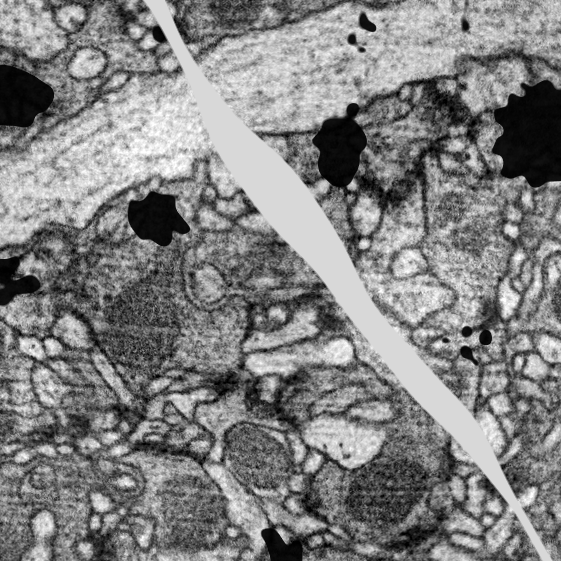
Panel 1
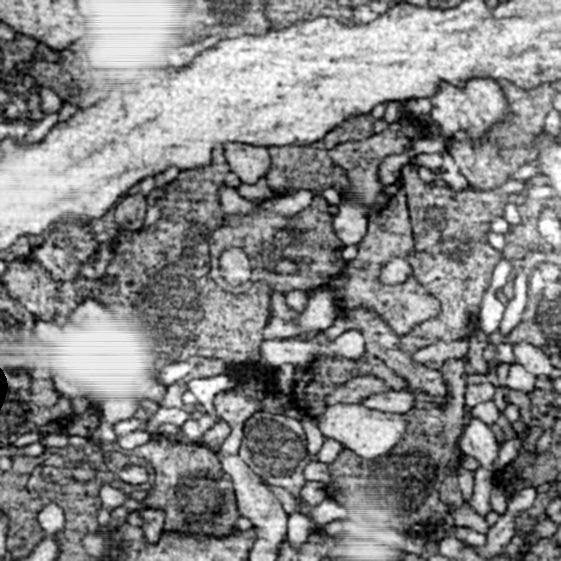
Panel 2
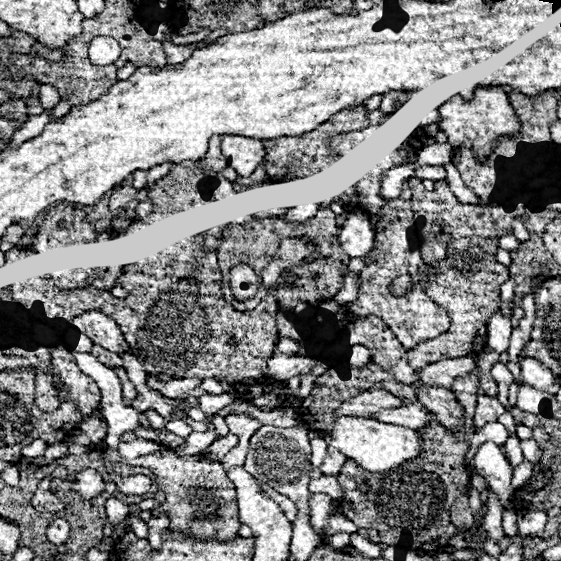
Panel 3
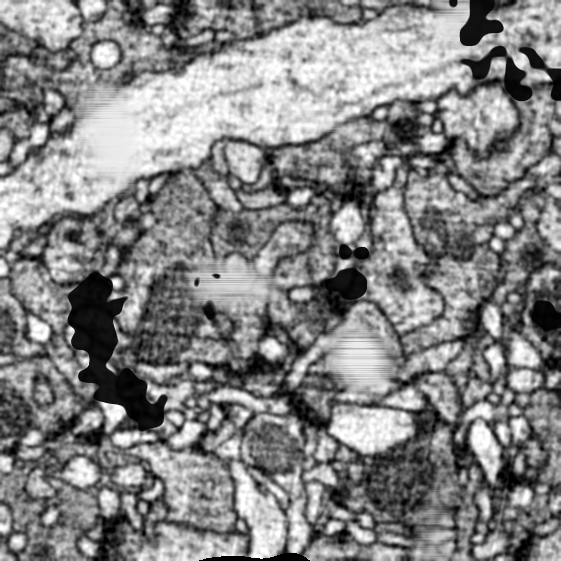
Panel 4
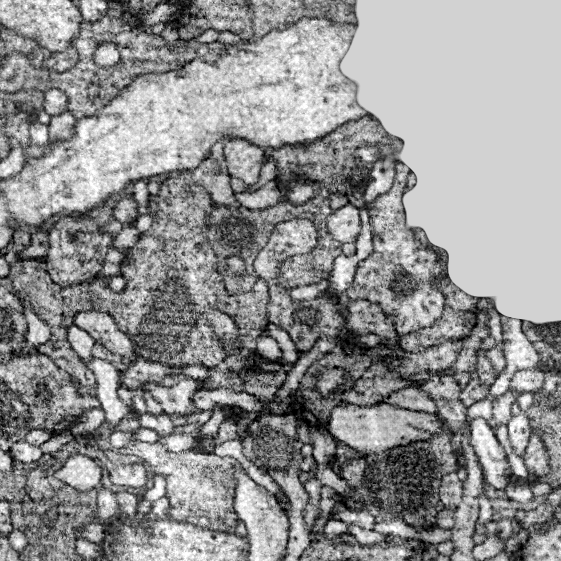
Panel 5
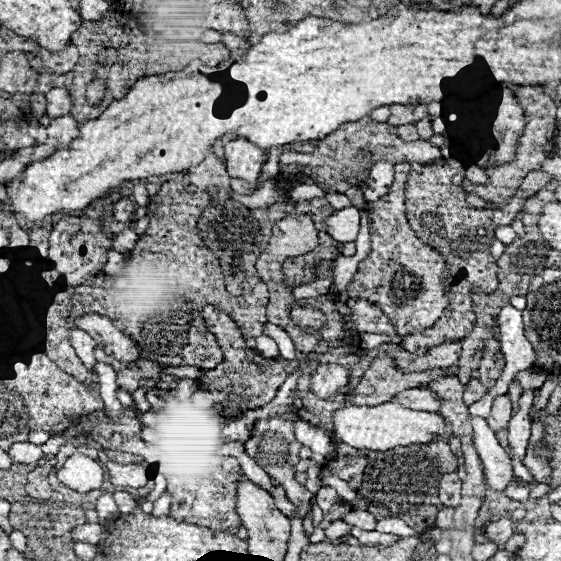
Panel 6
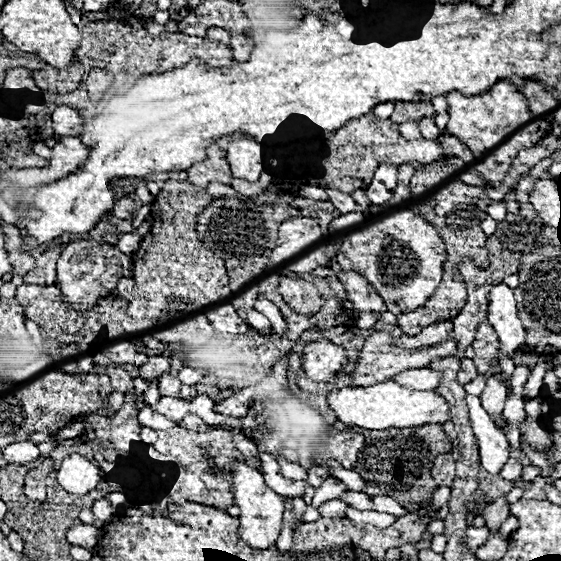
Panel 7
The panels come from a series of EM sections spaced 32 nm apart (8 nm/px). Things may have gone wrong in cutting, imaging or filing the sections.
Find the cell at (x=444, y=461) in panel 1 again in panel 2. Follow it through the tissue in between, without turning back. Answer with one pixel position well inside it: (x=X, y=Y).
(x=401, y=491)

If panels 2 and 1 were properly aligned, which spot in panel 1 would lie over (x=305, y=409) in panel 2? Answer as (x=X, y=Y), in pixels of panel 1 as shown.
(x=289, y=419)

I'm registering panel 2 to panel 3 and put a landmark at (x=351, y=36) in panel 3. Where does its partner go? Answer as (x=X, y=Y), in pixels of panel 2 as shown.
(x=356, y=46)

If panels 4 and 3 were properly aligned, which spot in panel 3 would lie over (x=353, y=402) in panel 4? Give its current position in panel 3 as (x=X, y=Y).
(x=360, y=415)

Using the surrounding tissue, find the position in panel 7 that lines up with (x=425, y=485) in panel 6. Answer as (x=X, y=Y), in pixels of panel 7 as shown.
(x=419, y=466)

